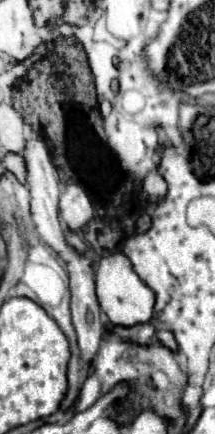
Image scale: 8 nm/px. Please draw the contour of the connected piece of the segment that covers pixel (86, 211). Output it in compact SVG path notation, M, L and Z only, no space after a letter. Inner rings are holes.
M81 184L65 186L65 190L61 194L59 208L61 208L61 216L63 216L65 224L73 232L81 232L85 228L85 224L95 216L93 202Z

